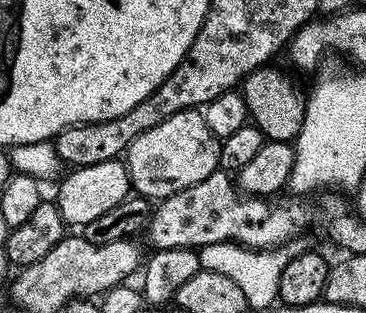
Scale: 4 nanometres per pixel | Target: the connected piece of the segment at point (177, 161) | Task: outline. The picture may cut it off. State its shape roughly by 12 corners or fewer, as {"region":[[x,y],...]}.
{"region":[[199,109],[134,136],[122,161],[163,200],[220,169]]}

